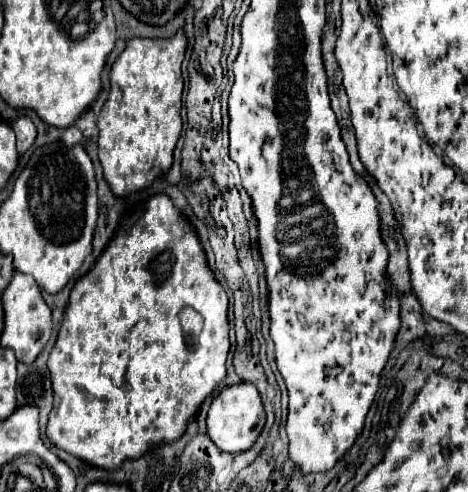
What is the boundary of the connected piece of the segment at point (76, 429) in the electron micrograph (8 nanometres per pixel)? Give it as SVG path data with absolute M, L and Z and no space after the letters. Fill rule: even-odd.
M156 194L150 200L158 200L158 216L154 214L156 212L154 208L152 208L152 216L146 216L146 208L144 208L144 210L138 210L134 214L134 220L128 220L126 224L122 224L116 230L116 234L108 242L108 248L102 252L102 256L98 258L98 262L94 264L94 270L92 270L102 280L98 280L98 284L94 284L94 280L78 280L74 284L74 288L70 292L66 312L64 312L64 320L62 320L62 326L60 326L60 332L58 332L58 338L56 338L56 346L54 346L54 350L50 352L50 358L48 358L48 370L50 370L50 378L52 378L52 390L54 390L54 408L50 412L48 428L46 428L48 440L54 446L58 446L60 450L64 450L64 452L88 462L88 464L94 464L98 468L108 468L108 470L118 468L124 460L140 458L146 450L150 450L150 446L162 446L166 442L172 442L172 440L180 438L184 434L184 430L186 430L188 418L192 418L196 414L196 410L204 402L204 398L226 376L226 366L224 364L226 364L226 356L228 356L228 350L230 350L228 316L226 316L228 296L226 296L224 288L214 280L214 274L210 272L210 268L206 264L206 256L204 256L198 234L194 232L194 228L190 228L190 224L184 220L184 216L174 208L172 200L168 196L164 196L164 194ZM168 222L178 222L186 230L186 236L176 244L172 240L168 240ZM184 306L190 306L190 308L198 310L202 314L202 318L204 318L202 334L198 338L198 344L194 344L194 346L184 340L180 324L178 324L178 312Z

